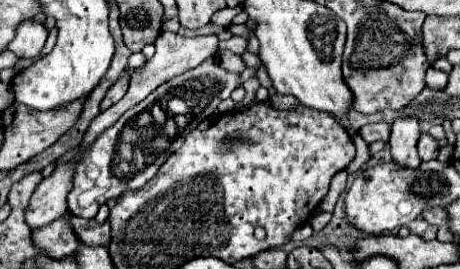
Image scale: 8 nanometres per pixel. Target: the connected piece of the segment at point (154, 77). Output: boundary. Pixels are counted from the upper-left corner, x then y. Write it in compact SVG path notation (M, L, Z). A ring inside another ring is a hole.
M166 31L166 33L160 33L158 39L156 39L156 53L154 53L154 57L148 59L148 61L144 63L144 67L142 67L138 73L132 75L132 81L130 81L130 87L128 87L126 95L124 95L118 103L114 103L110 109L102 111L102 113L90 123L90 127L88 127L86 135L84 135L84 143L82 143L82 151L80 151L80 153L84 153L86 147L94 141L94 135L100 135L104 129L108 129L112 123L116 123L124 111L128 111L130 107L134 107L136 103L140 103L142 99L146 99L156 87L160 87L162 83L170 81L172 77L176 77L176 75L180 75L180 73L184 73L184 71L188 71L188 69L198 67L206 57L212 57L212 55L216 53L216 45L218 45L218 37L216 37L216 35L206 35L206 37L182 37L182 35L178 35L178 33L168 33L168 31Z

